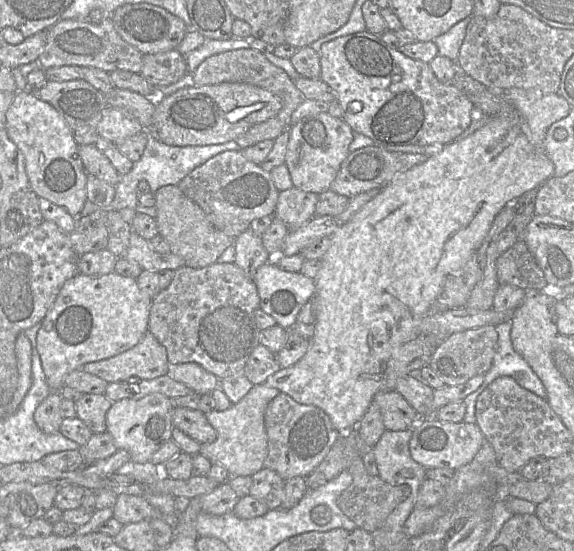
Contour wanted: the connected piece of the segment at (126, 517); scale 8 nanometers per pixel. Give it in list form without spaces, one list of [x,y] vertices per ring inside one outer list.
[[[119,494],[113,507],[113,518],[123,526],[129,523],[150,520],[157,516],[156,509],[145,496]]]

